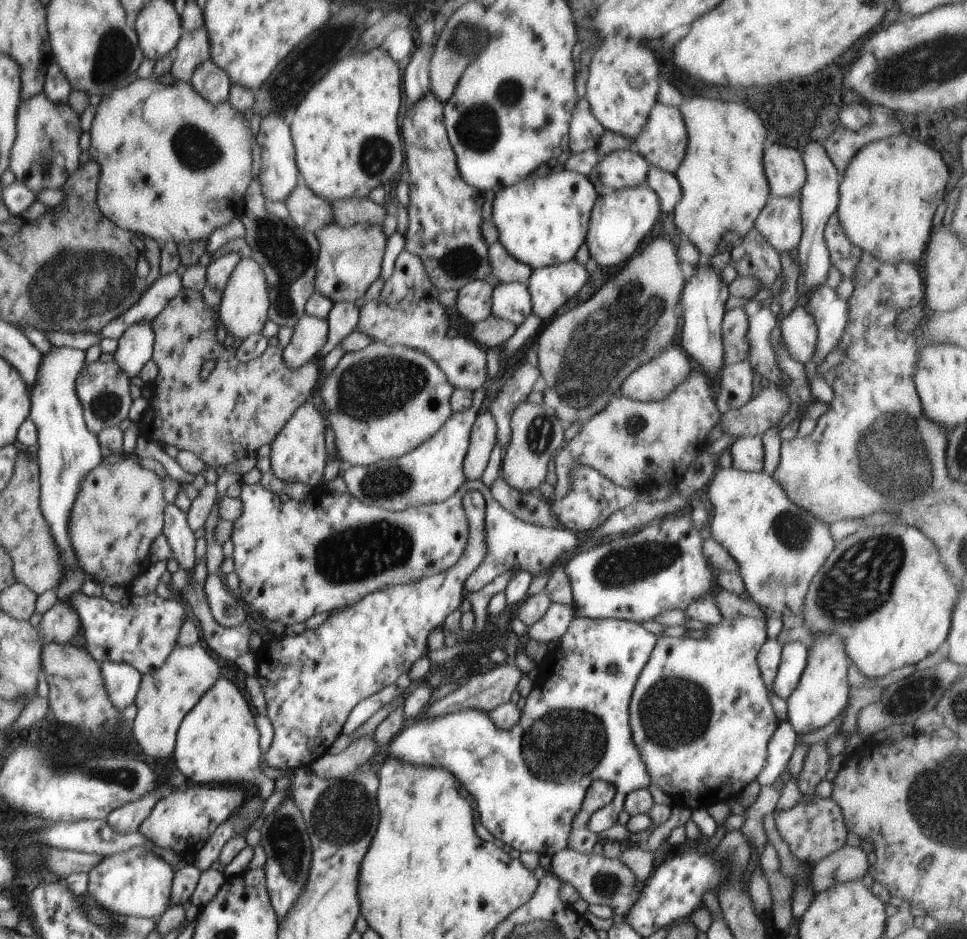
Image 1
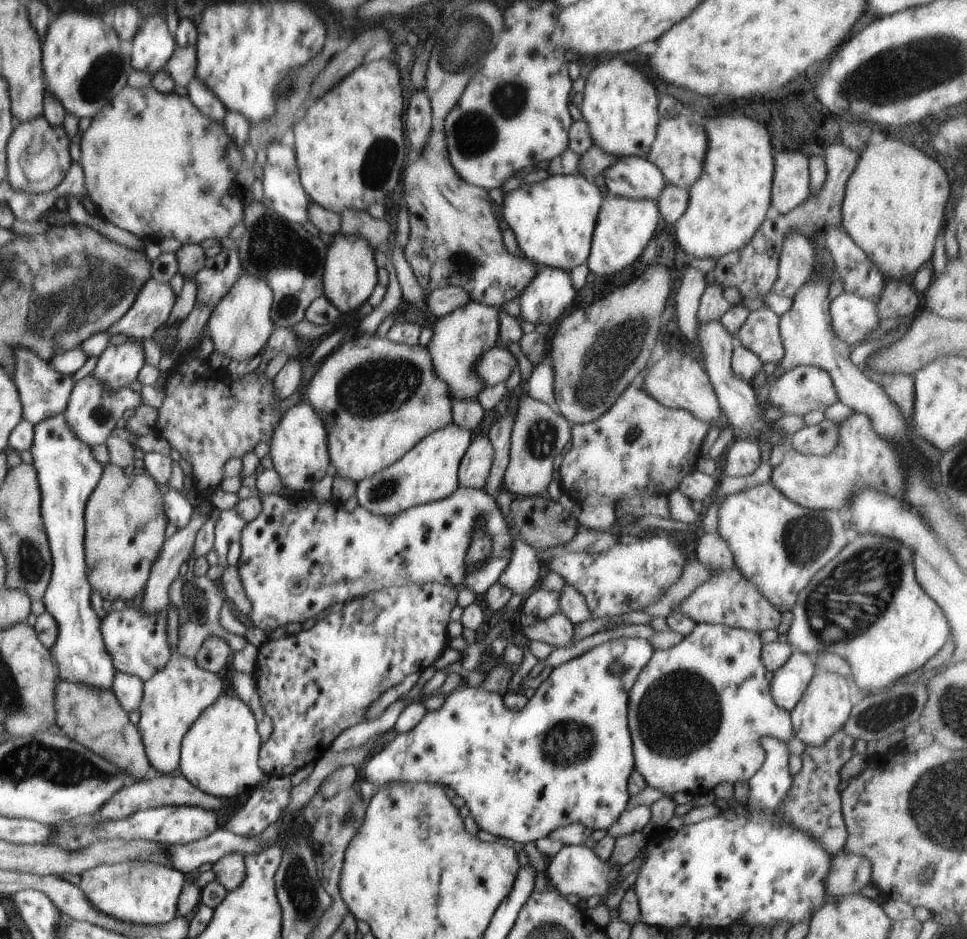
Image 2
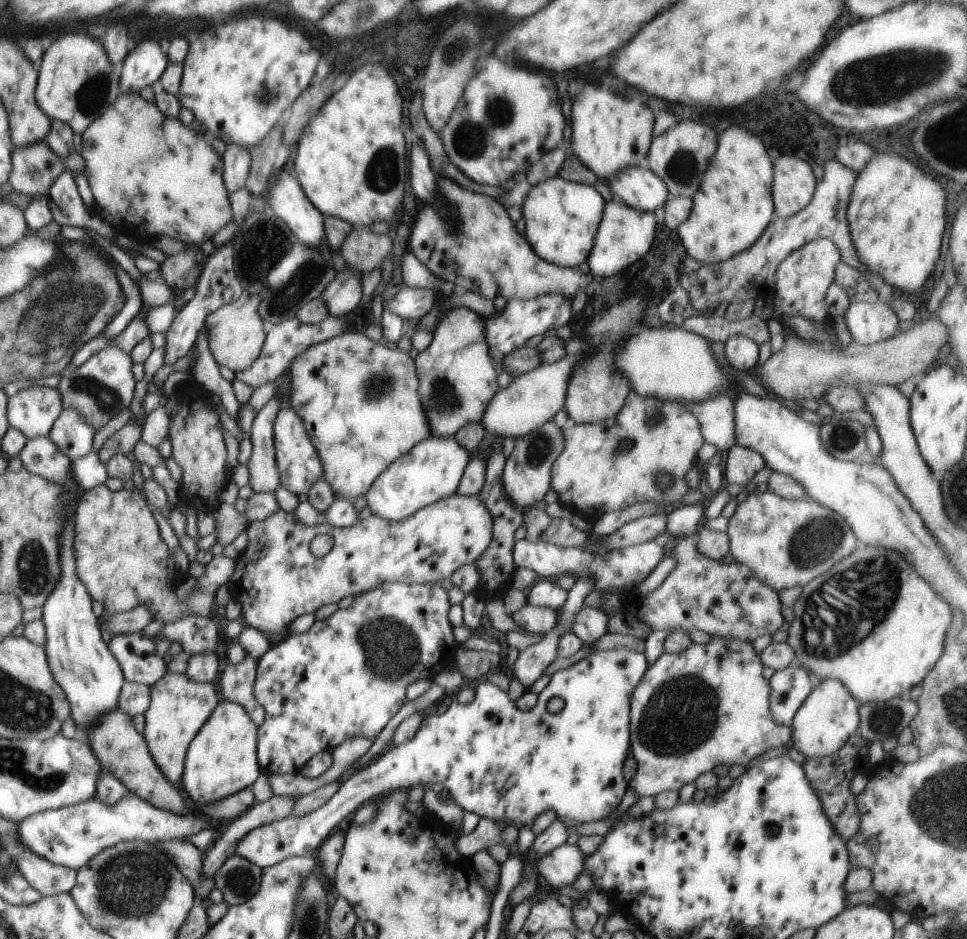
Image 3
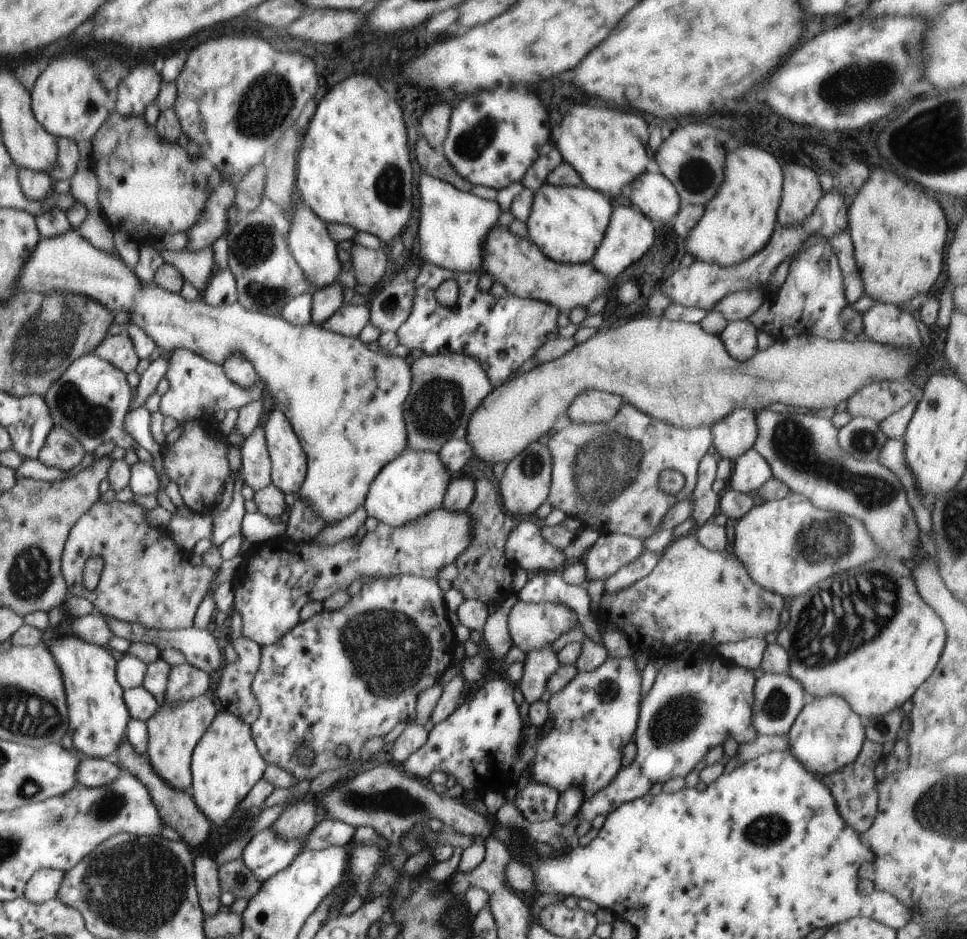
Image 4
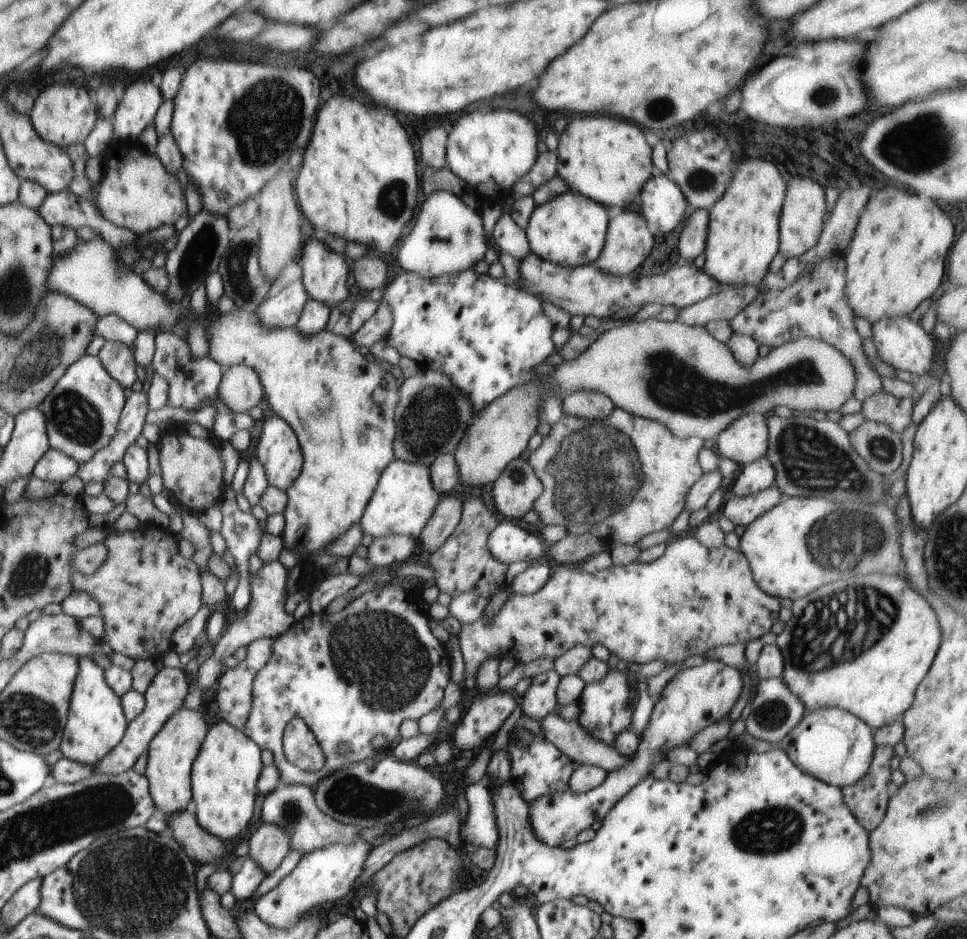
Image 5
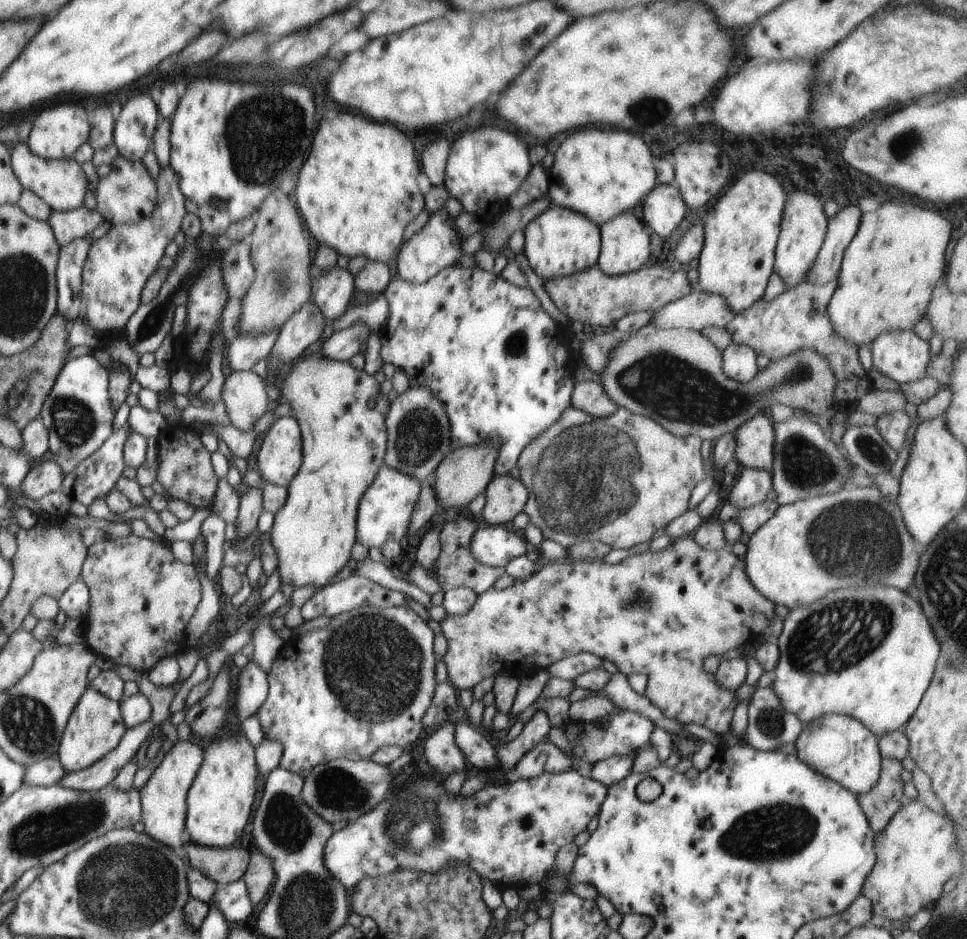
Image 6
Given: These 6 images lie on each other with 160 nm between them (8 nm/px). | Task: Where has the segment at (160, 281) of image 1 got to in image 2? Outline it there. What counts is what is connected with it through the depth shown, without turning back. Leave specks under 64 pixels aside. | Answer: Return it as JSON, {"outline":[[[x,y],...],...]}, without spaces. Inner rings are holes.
{"outline":[[[150,277],[145,285],[140,289],[138,296],[132,303],[130,310],[119,320],[116,321],[106,332],[109,336],[114,334],[124,334],[125,337],[137,339],[138,341],[145,341],[151,339],[153,332],[159,327],[164,325],[169,316],[171,310],[176,304],[177,296],[172,291],[170,283],[161,283]]]}

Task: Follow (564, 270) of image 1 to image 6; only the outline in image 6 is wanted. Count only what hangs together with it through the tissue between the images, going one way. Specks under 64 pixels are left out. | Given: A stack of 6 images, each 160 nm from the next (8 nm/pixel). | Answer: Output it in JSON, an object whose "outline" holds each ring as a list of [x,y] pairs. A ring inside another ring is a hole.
{"outline":[[[453,265],[444,268],[439,274],[430,278],[424,284],[412,284],[402,280],[398,276],[394,276],[388,287],[383,292],[388,300],[389,314],[388,322],[383,331],[380,332],[380,343],[382,342],[383,364],[392,363],[396,370],[405,372],[411,386],[426,386],[436,398],[438,402],[444,404],[448,422],[450,422],[450,444],[453,449],[466,448],[466,446],[482,446],[484,441],[495,445],[500,443],[499,457],[495,464],[494,476],[510,472],[517,465],[520,453],[524,447],[540,433],[543,433],[549,426],[552,426],[560,415],[571,406],[571,394],[575,389],[574,384],[574,363],[569,358],[569,345],[567,338],[564,336],[564,330],[561,325],[552,320],[552,317],[542,308],[541,302],[534,294],[534,291],[528,286],[519,287],[508,282],[504,277],[486,271],[482,268],[460,268]]]}

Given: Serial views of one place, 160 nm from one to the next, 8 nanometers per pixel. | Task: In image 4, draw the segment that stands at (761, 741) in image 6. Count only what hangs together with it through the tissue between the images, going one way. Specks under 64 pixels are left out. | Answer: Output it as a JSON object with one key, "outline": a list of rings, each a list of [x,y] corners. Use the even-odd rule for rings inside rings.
{"outline":[[[764,673],[754,687],[753,725],[760,735],[786,735],[807,703],[804,687],[789,673]]]}

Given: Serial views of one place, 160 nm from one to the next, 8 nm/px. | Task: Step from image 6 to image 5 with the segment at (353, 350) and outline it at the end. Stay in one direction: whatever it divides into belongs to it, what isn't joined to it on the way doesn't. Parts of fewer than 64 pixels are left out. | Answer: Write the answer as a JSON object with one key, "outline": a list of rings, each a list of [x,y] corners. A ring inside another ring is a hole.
{"outline":[[[384,300],[377,304],[376,312],[359,328],[357,333],[353,335],[350,340],[353,342],[356,348],[360,345],[364,345],[370,348],[375,342],[386,340],[393,325],[393,314],[391,306]]]}

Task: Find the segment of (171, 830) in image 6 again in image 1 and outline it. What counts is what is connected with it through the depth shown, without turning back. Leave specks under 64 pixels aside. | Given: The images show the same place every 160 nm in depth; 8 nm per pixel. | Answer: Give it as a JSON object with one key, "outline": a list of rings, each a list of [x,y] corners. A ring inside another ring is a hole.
{"outline":[[[196,643],[191,647],[176,646],[161,667],[141,675],[135,698],[138,710],[132,722],[132,738],[146,756],[168,758],[173,754],[183,718],[220,678],[220,668],[215,659],[204,644]]]}

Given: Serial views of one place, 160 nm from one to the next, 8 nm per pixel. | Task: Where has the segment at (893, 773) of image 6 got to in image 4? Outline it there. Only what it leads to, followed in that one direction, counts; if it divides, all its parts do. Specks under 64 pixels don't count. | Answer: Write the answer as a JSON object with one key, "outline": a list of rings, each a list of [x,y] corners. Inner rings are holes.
{"outline":[[[866,739],[855,761],[852,761],[850,765],[846,765],[842,770],[834,771],[820,777],[824,786],[827,786],[828,790],[832,793],[837,809],[844,822],[860,835],[872,826],[875,819],[879,796],[874,769],[878,766],[878,762],[880,762],[883,756],[882,745]]]}

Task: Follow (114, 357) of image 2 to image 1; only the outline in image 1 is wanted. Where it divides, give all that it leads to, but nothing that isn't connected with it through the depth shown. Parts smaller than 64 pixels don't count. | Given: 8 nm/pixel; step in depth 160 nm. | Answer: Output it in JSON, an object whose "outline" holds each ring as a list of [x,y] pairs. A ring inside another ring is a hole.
{"outline":[[[151,322],[131,324],[117,339],[114,361],[129,376],[138,376],[140,370],[153,355],[155,334]]]}

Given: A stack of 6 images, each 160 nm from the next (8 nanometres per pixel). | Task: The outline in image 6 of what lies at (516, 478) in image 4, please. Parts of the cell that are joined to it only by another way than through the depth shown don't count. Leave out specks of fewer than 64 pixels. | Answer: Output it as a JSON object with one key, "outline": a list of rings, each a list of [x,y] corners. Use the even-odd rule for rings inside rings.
{"outline":[[[508,473],[498,475],[484,490],[486,503],[482,518],[490,525],[508,525],[523,512],[529,499],[528,489]]]}

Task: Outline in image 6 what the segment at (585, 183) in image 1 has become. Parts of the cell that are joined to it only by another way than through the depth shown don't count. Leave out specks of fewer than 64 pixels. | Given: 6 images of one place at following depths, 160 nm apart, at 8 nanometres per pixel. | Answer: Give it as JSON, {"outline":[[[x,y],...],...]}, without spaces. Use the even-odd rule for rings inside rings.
{"outline":[[[552,205],[524,228],[525,250],[530,266],[543,280],[567,277],[598,264],[601,251],[601,230],[577,210]]]}

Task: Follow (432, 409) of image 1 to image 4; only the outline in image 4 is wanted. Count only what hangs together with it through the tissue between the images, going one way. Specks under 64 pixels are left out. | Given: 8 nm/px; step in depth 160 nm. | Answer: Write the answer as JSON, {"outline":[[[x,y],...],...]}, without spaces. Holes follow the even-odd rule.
{"outline":[[[72,229],[52,238],[41,237],[22,265],[15,284],[18,291],[39,294],[58,291],[84,295],[97,300],[114,314],[130,310],[130,322],[144,329],[164,351],[188,349],[219,365],[230,354],[242,353],[253,364],[265,386],[268,386],[276,409],[286,415],[307,454],[307,475],[297,497],[306,501],[328,526],[340,522],[363,505],[370,485],[380,470],[408,450],[404,403],[413,379],[411,366],[405,358],[396,354],[372,351],[360,337],[327,331],[313,322],[303,327],[294,326],[282,316],[252,312],[238,302],[213,307],[201,297],[188,301],[154,283],[142,286],[120,257],[97,249]]]}

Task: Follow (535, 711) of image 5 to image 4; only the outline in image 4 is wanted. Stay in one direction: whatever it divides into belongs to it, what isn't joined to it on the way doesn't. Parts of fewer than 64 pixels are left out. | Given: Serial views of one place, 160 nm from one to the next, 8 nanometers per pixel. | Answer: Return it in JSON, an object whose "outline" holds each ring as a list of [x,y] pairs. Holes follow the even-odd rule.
{"outline":[[[550,643],[542,648],[529,650],[523,664],[524,672],[517,685],[527,704],[532,704],[542,698],[548,679],[561,664]]]}

